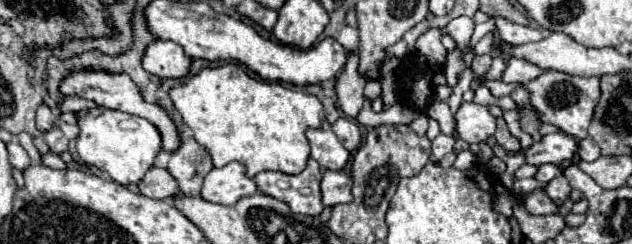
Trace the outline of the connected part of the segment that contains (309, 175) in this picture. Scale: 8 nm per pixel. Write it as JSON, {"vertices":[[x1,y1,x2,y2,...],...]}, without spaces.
{"vertices":[[313,158,307,162,307,168,297,176,289,176,283,172,261,172,255,176,261,192,285,202,291,212,307,216,319,216,323,212,321,180,323,170]]}

